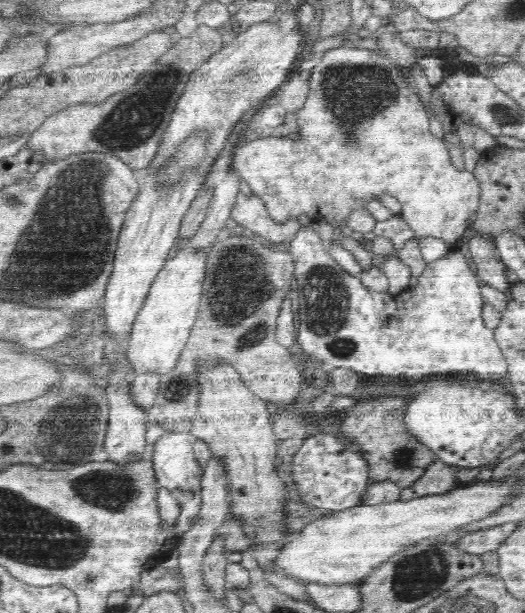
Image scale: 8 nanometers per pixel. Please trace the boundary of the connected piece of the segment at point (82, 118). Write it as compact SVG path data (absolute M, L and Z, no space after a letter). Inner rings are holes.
M200 24L190 36L175 37L173 45L159 59L157 65L147 69L135 85L105 99L105 102L80 103L54 113L31 133L23 148L43 152L53 161L85 152L106 153L125 161L131 169L147 168L159 149L165 129L169 128L173 109L183 95L191 73L222 48L221 32Z

